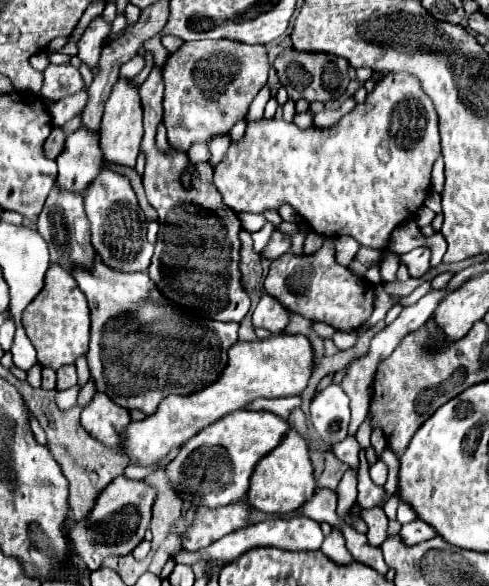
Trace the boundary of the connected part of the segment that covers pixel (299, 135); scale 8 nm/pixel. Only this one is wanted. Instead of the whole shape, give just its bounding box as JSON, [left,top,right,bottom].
[213,74,441,252]

